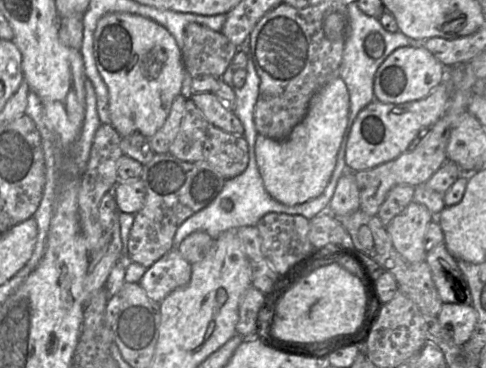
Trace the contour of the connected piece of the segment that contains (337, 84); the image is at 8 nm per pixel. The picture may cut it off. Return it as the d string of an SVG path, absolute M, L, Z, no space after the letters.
M337 77L311 99L304 119L283 141L258 134L256 163L267 192L279 203L295 206L319 197L328 186L347 127L350 95L342 78Z

